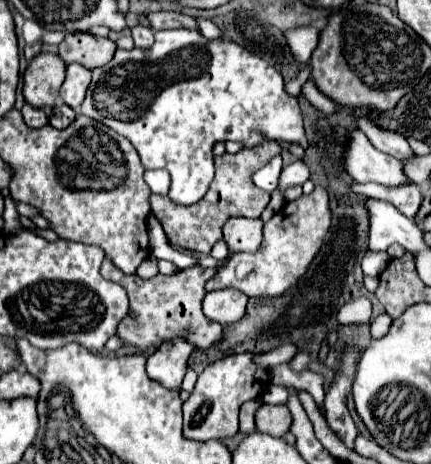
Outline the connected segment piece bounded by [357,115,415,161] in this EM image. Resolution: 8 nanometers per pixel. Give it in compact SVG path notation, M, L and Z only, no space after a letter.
M361 115L361 117L357 119L357 127L367 135L367 139L371 141L371 145L373 145L375 149L379 149L379 151L383 151L383 153L387 153L387 155L393 155L393 157L397 157L399 161L409 159L409 157L415 155L401 133L383 129L383 127L381 127L373 117L369 117L369 115Z

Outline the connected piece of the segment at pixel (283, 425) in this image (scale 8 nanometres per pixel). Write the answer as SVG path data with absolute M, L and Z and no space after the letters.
M263 405L257 411L255 421L257 421L257 431L267 433L271 437L283 437L291 427L293 417L285 405Z

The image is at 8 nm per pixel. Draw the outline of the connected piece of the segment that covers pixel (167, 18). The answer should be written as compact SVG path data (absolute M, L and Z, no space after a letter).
M157 11L157 13L147 13L149 25L159 31L159 29L179 29L179 27L187 27L187 29L197 29L197 23L193 17L183 15L183 13L171 13L171 11Z

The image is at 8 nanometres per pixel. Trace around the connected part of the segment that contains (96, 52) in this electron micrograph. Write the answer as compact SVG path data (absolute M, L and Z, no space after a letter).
M67 33L59 43L59 57L69 63L81 63L87 69L107 65L115 55L115 43L91 33Z

